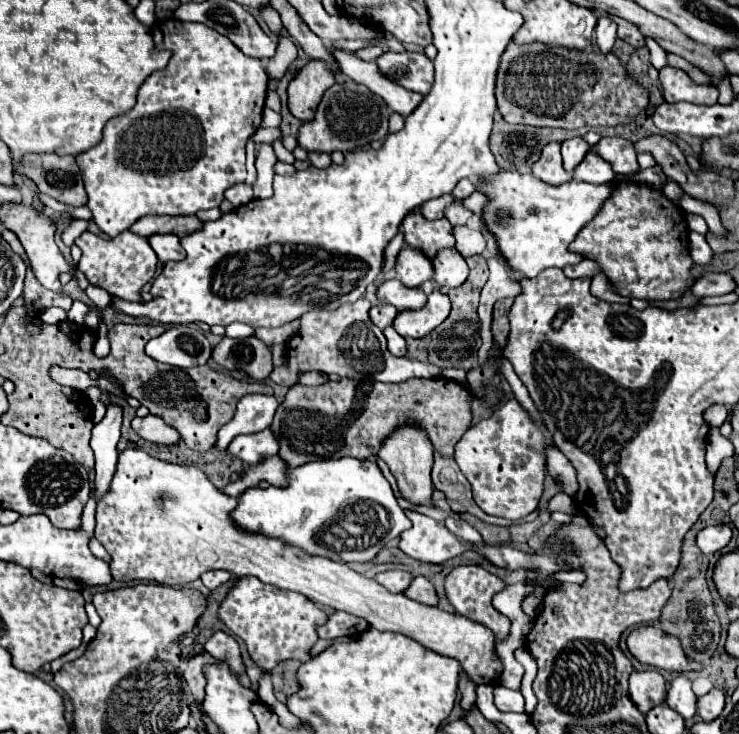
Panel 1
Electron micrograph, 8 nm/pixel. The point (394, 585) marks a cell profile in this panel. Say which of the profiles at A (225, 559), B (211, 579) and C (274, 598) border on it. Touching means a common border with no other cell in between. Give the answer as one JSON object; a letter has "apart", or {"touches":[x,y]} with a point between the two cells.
{"A":{"touches":[384,586]},"B":"apart","C":"apart"}

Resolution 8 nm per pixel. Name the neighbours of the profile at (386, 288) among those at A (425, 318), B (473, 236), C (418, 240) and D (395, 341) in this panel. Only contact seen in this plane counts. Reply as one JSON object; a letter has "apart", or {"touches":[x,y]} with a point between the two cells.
{"A":{"touches":[415,309]},"B":"apart","C":"apart","D":"apart"}

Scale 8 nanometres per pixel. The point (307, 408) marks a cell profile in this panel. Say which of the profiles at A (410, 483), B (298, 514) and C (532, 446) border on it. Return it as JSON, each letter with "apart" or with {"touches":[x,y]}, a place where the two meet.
{"A":{"touches":[404,425]},"B":{"touches":[329,458]},"C":{"touches":[458,441]}}

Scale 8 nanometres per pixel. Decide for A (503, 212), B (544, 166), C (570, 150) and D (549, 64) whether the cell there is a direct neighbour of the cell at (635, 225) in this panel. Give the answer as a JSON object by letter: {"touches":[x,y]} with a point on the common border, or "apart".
{"A":{"touches":[600,208]},"B":"apart","C":"apart","D":"apart"}

